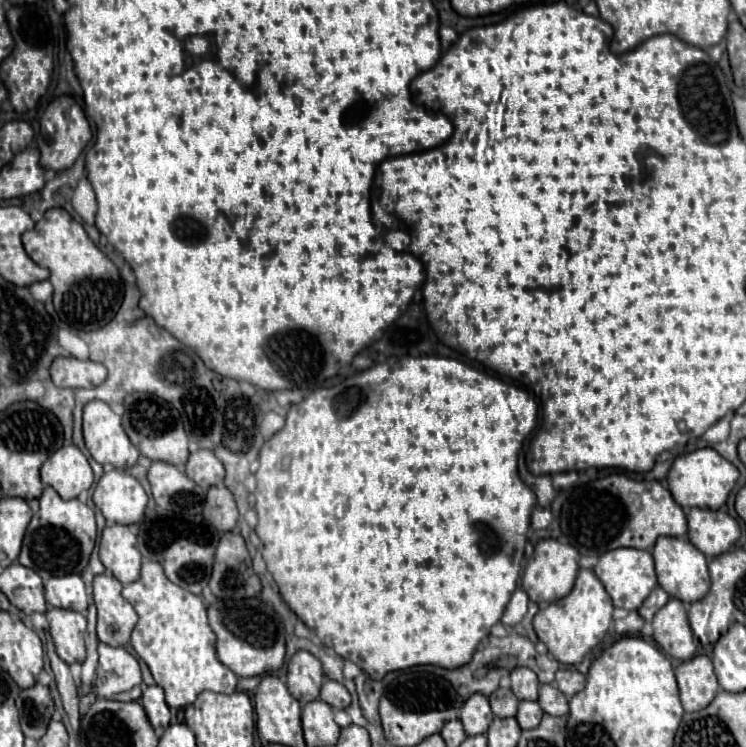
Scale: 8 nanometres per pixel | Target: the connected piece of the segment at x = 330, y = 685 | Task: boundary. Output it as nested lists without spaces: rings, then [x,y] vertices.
[[[325,681],[323,687],[321,687],[319,699],[329,703],[333,709],[347,709],[349,703],[351,703],[349,691],[341,683],[337,683],[337,681]]]

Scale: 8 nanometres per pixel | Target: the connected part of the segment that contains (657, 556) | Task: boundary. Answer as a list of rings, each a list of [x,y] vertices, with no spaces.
[[[659,537],[653,547],[653,561],[657,571],[659,585],[669,593],[669,597],[675,597],[683,603],[699,601],[709,591],[709,571],[705,555],[693,547],[685,537]]]

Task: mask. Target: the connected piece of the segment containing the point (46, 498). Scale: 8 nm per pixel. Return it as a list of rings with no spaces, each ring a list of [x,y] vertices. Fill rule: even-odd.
[[[45,487],[39,501],[41,501],[41,509],[39,513],[33,515],[27,527],[19,563],[31,567],[43,579],[49,575],[81,573],[89,563],[97,537],[93,511],[79,499],[69,499],[69,501],[61,499],[53,487]]]

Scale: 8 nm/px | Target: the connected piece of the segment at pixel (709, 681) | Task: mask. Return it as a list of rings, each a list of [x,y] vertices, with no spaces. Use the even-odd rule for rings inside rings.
[[[697,655],[689,661],[683,661],[675,669],[675,677],[679,685],[681,705],[687,713],[705,709],[719,691],[717,677],[707,655]]]

